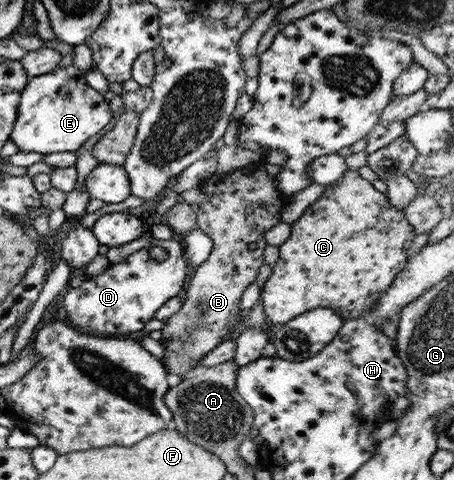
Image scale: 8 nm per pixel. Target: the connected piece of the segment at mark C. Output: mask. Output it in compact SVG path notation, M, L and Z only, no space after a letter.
M352 169L346 170L346 172L342 174L342 178L338 178L336 183L328 185L322 198L314 202L312 206L309 206L308 210L305 210L304 214L302 214L302 218L300 218L298 222L292 224L290 238L288 238L282 246L279 246L280 259L274 264L271 275L264 283L262 290L260 290L260 299L262 299L264 312L268 322L271 324L272 328L274 328L278 325L286 324L288 321L291 321L292 318L296 318L299 314L318 307L332 309L345 320L363 318L363 316L368 313L368 309L380 301L382 293L388 291L388 287L392 285L394 279L396 279L396 275L404 269L404 266L409 260L409 250L410 246L412 246L412 240L416 238L416 235L414 226L412 226L410 221L406 219L404 211L394 207L394 205L390 203L386 194L378 192L368 180L362 178L358 171Z

